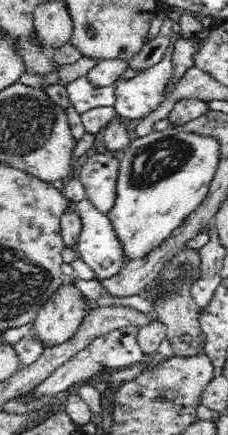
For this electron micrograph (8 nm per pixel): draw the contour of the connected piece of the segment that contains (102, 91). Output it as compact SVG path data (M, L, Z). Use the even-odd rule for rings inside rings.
M86 76L72 81L65 87L74 110L80 115L90 109L110 106L115 102L113 85L96 88L89 83Z

